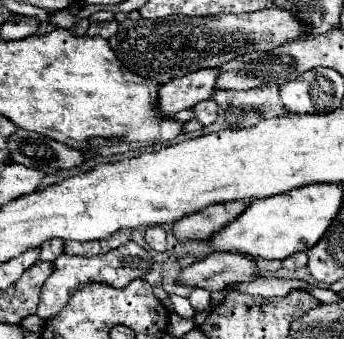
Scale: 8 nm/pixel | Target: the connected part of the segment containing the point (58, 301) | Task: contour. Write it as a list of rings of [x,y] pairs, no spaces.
[[[128,242],[108,254],[102,254],[102,256],[92,256],[92,258],[78,258],[78,256],[68,256],[68,254],[62,254],[56,258],[54,266],[56,270],[50,274],[50,278],[46,280],[44,288],[42,288],[42,296],[40,296],[40,304],[38,304],[38,316],[42,320],[50,320],[52,316],[56,316],[68,302],[68,296],[74,288],[82,286],[82,284],[88,284],[88,282],[102,282],[102,284],[110,284],[110,286],[128,286],[132,280],[136,278],[142,278],[150,268],[152,268],[154,260],[150,256],[148,250],[144,250],[142,246],[134,244],[134,242]]]

